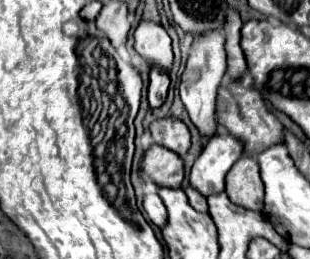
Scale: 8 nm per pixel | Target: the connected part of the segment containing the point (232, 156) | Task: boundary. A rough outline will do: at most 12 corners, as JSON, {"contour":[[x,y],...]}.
{"contour":[[221,129],[193,163],[191,187],[205,197],[225,189],[239,141]]}

